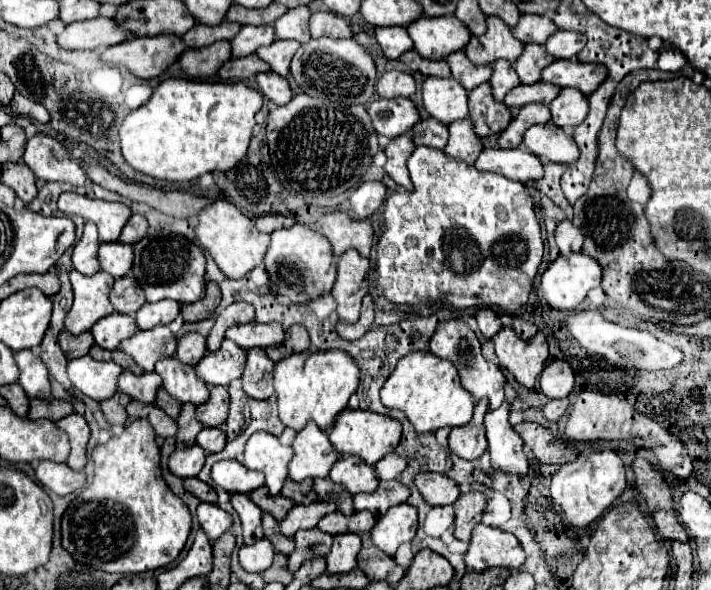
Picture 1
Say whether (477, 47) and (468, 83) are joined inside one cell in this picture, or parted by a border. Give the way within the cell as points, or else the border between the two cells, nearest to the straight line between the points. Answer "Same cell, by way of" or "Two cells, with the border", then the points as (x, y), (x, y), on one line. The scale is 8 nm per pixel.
Two cells, with the border (463, 50), (465, 52), (466, 58), (469, 59), (469, 61), (473, 63), (474, 66), (492, 65)

